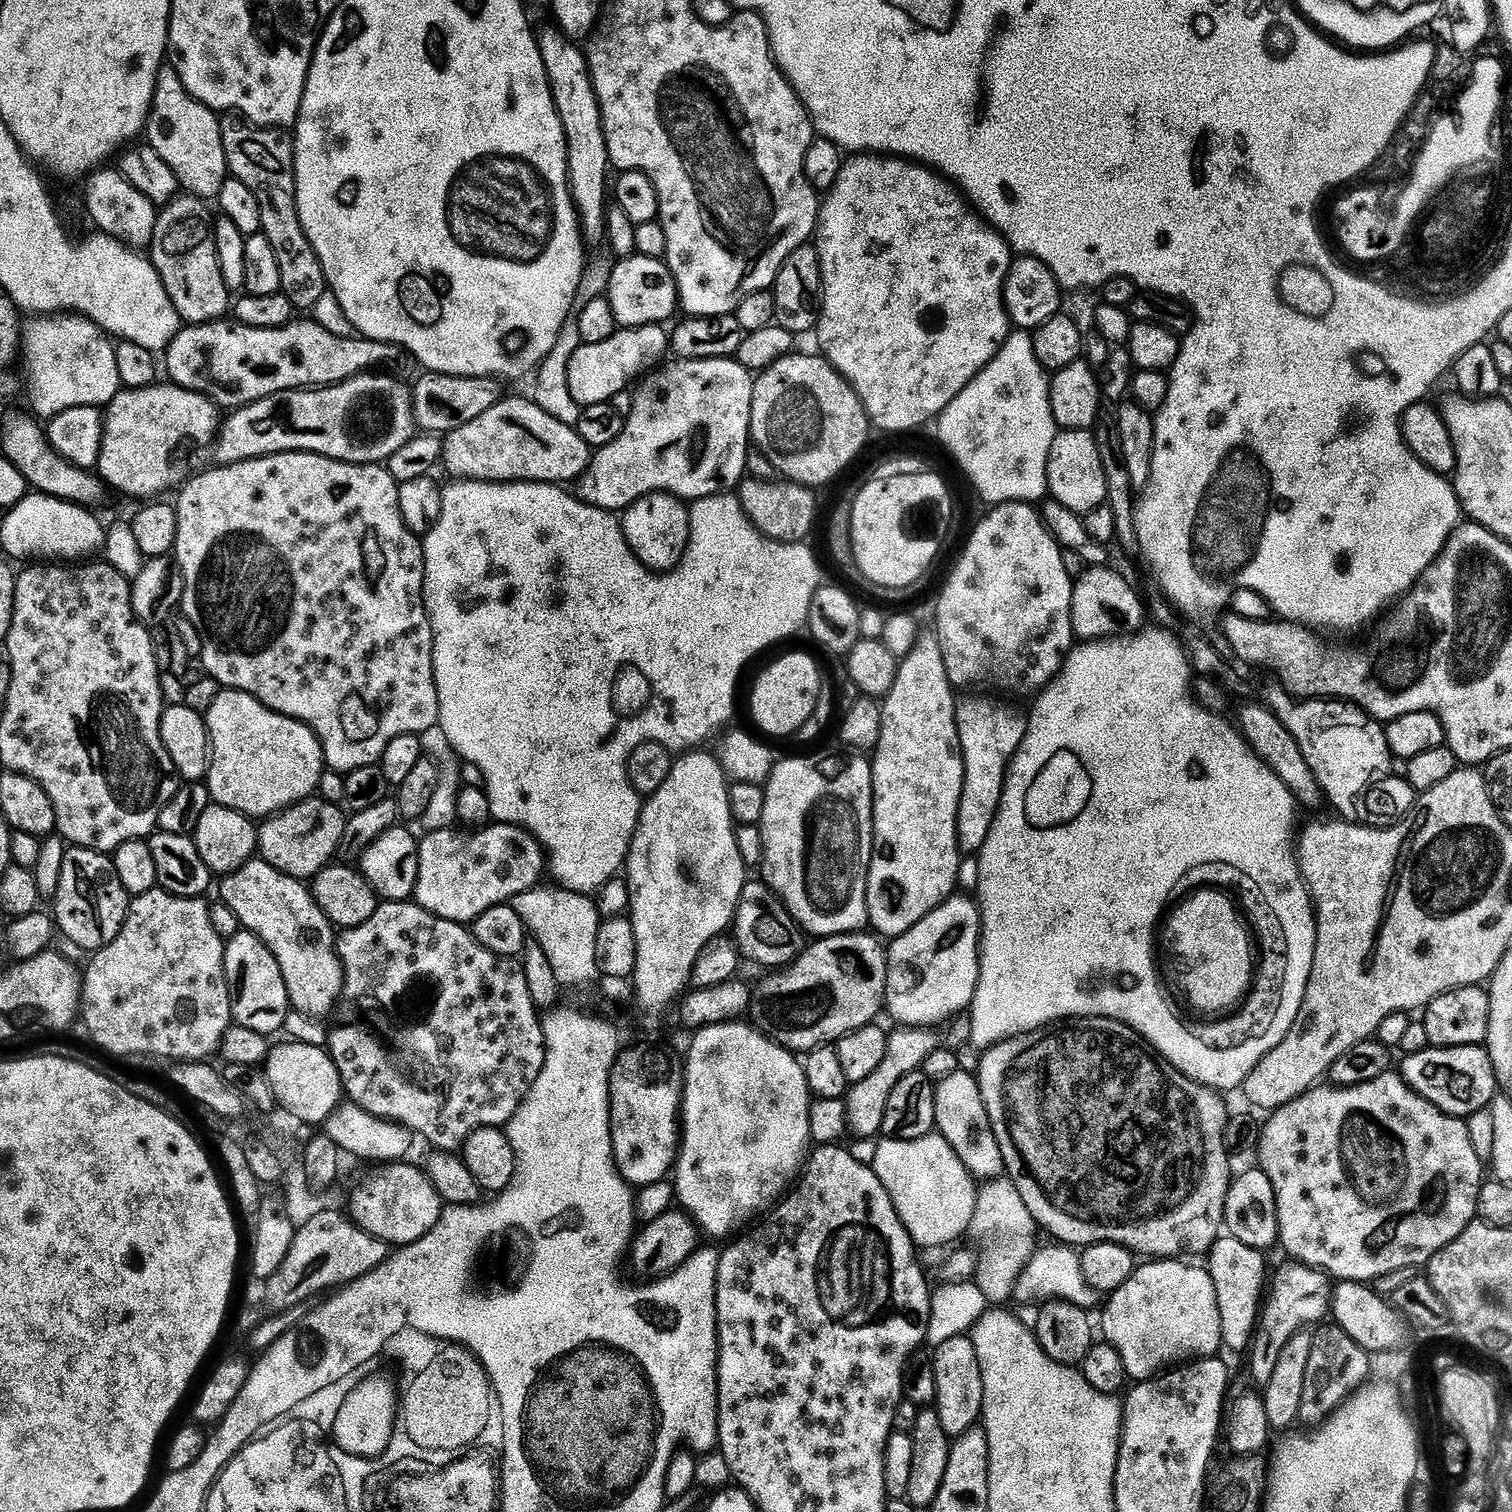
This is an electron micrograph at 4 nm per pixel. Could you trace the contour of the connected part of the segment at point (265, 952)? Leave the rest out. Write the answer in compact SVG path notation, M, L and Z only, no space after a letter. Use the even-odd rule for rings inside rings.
M241 930L233 940L227 941L224 950L224 977L228 983L233 1021L246 1030L272 1038L287 1022L290 1005L282 970L271 950L255 934Z

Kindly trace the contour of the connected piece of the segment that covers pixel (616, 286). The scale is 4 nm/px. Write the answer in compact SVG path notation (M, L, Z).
M630 256L619 261L612 276L606 280L606 295L614 306L617 325L628 330L643 328L646 324L663 325L664 320L678 312L676 279L672 277L664 260L651 260L645 256Z

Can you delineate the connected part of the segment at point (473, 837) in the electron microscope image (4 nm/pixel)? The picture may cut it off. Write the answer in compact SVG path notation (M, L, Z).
M489 823L478 830L456 832L452 828L429 832L425 840L419 841L420 865L418 866L418 882L414 893L415 903L440 916L444 920L452 920L455 924L467 925L474 922L486 910L496 908L500 904L512 901L518 894L531 892L541 883L540 875L546 872L546 852L539 840L526 828L519 824Z

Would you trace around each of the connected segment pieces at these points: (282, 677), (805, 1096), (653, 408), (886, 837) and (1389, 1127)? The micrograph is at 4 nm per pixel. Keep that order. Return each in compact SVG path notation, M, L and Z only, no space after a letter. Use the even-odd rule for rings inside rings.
M277 452L275 456L258 456L255 460L243 460L240 464L225 464L213 467L213 472L205 476L193 475L187 484L179 489L180 500L175 501L178 514L178 538L176 539L175 563L179 564L184 579L184 598L182 601L182 615L194 622L198 634L202 638L202 654L204 655L204 671L214 677L225 689L237 692L248 692L255 700L260 700L271 712L288 716L291 720L299 720L316 736L316 740L324 751L325 765L333 772L347 774L358 770L362 766L377 763L386 750L386 742L390 738L398 738L398 734L421 734L430 727L440 723L440 703L436 689L436 675L432 665L432 623L428 620L428 611L424 608L424 545L406 526L398 506L400 485L388 473L387 467L379 464L344 464L340 460L331 460L313 452Z
M744 1022L699 1029L688 1048L688 1060L686 1056L682 1143L674 1165L674 1187L679 1207L712 1236L731 1237L735 1228L743 1229L747 1220L767 1213L789 1191L809 1151L810 1093L801 1061L775 1039L767 1040L740 1023Z
M735 358L670 360L656 370L661 372L653 371L643 377L644 385L635 389L624 429L612 442L595 449L587 471L578 480L578 496L585 504L616 514L650 492L666 492L685 502L695 502L717 495L721 490L735 489L745 479L748 444L750 448L753 373Z
M929 634L929 636L921 635L910 650L910 654L899 661L894 686L882 700L880 741L876 744L874 755L870 760L872 766L872 834L874 847L872 849L872 861L868 867L868 923L873 929L877 928L875 931L881 937L895 938L906 934L918 922L922 922L922 918L926 918L926 914L930 914L934 909L940 907L957 891L956 875L960 872L962 854L956 843L956 819L958 818L958 802L962 798L962 786L964 785L964 754L960 751L960 735L956 725L958 700L957 697L952 697L952 692L954 692L954 686L948 680L948 671L944 665L944 651L940 648L939 639L935 635Z
M1389 1070L1368 1082L1354 1084L1349 1088L1341 1086L1313 1086L1303 1092L1298 1099L1291 1100L1275 1109L1267 1121L1263 1121L1260 1130L1260 1150L1258 1167L1270 1178L1276 1191L1278 1222L1280 1223L1279 1243L1289 1252L1293 1261L1306 1264L1309 1268L1318 1268L1328 1273L1329 1277L1340 1282L1373 1282L1379 1276L1388 1276L1391 1272L1400 1272L1403 1268L1412 1268L1415 1264L1427 1265L1438 1250L1452 1244L1454 1238L1461 1236L1468 1225L1477 1219L1476 1203L1480 1197L1480 1186L1485 1179L1485 1161L1474 1154L1474 1145L1470 1142L1470 1130L1461 1117L1448 1116L1435 1108L1426 1098L1408 1087L1403 1075Z

